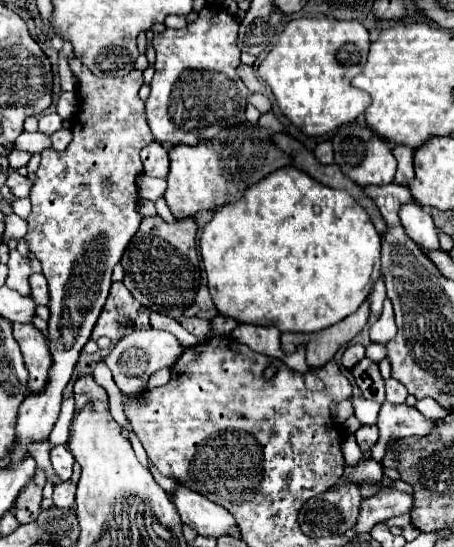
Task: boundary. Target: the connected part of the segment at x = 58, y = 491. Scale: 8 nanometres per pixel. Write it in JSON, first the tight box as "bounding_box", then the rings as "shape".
{"bounding_box":[54,481,76,509],"shape":[[[64,481],[54,487],[54,505],[58,509],[70,509],[74,505],[74,493],[76,485],[72,481]]]}

